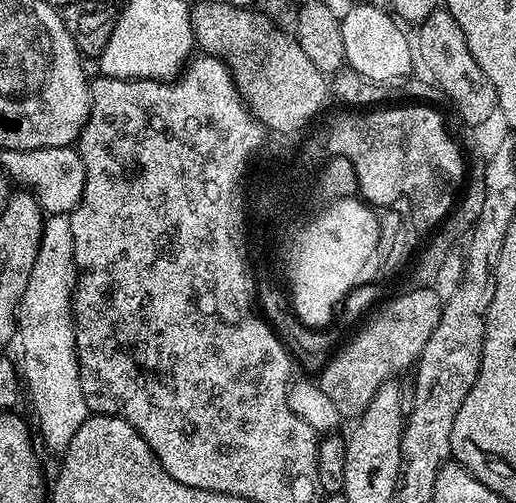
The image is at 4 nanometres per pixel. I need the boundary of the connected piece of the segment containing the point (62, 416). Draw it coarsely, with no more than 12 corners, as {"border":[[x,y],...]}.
{"border":[[69,216],[42,223],[18,303],[20,373],[58,455],[91,416],[78,378]]}

